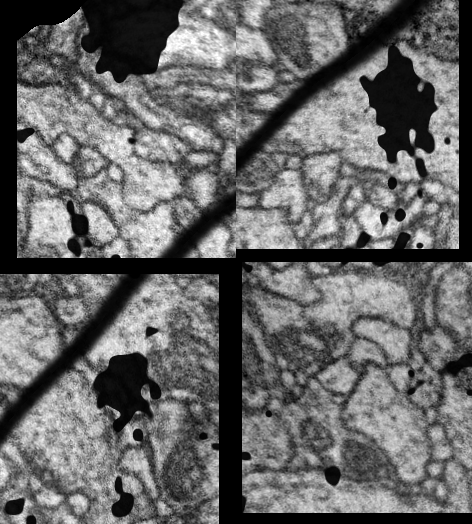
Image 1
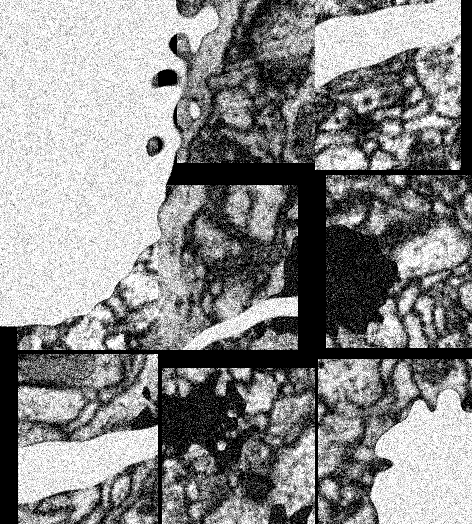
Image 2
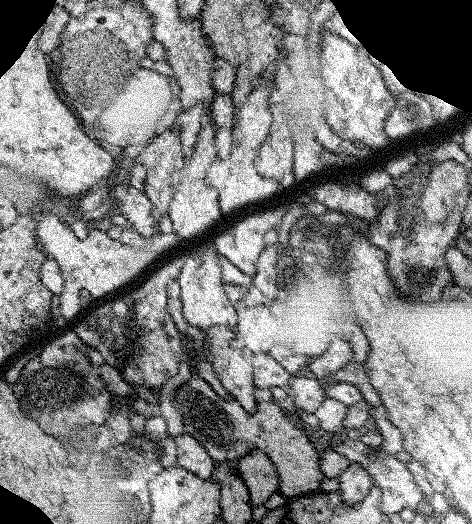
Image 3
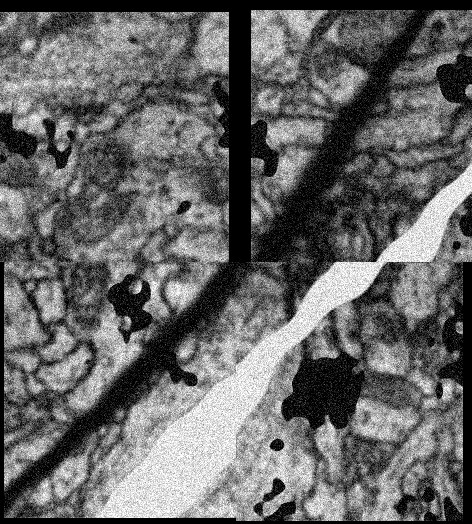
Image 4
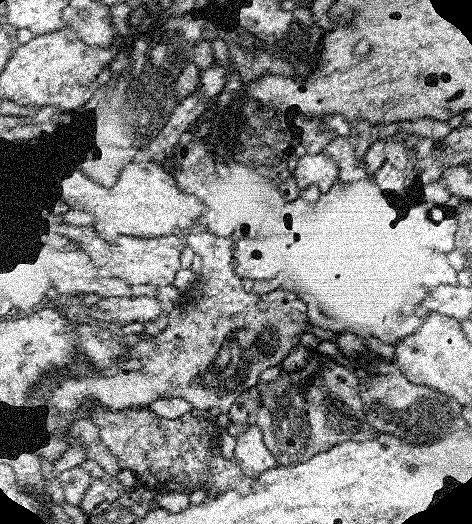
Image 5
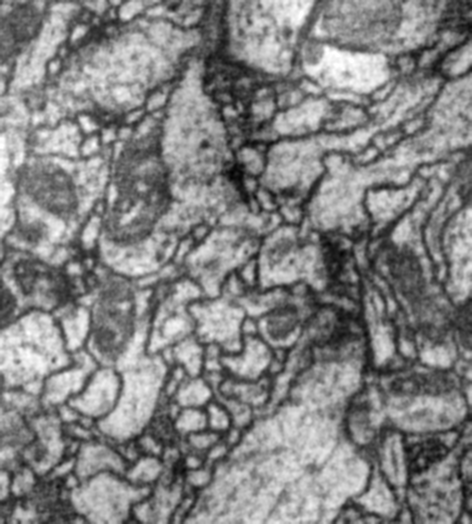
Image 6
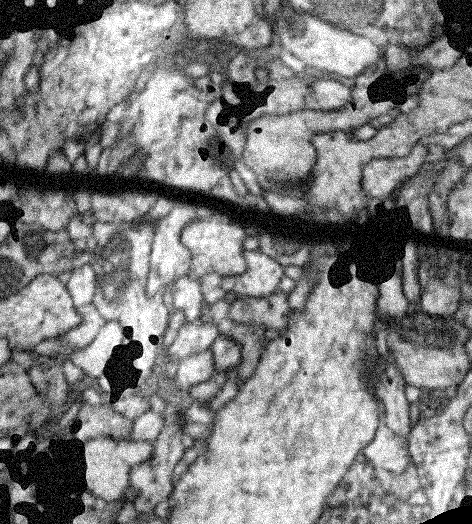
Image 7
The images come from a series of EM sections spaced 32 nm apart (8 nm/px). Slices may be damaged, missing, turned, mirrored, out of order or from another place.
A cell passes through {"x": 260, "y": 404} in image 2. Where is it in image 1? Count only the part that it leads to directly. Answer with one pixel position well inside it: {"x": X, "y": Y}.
{"x": 288, "y": 193}

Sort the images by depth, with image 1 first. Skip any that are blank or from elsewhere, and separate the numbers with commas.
1, 4, 7, 6, 3, 5, 2

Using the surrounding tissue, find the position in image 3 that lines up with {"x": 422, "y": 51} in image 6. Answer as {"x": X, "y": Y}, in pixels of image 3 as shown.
{"x": 158, "y": 32}

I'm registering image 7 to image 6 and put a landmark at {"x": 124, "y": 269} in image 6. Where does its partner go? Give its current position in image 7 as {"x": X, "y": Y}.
{"x": 120, "y": 217}

